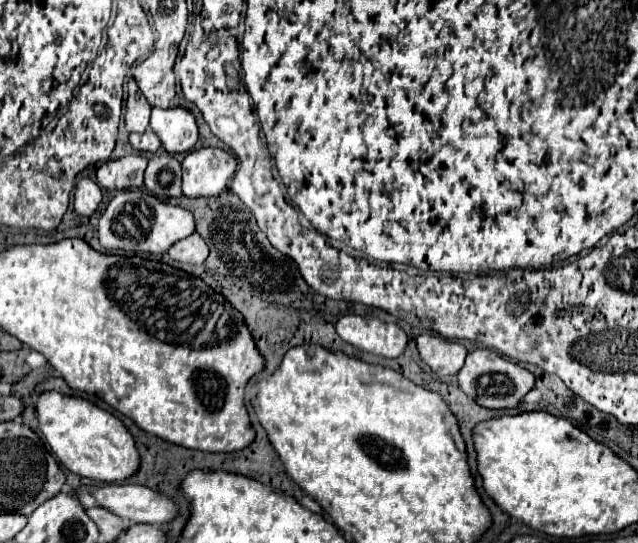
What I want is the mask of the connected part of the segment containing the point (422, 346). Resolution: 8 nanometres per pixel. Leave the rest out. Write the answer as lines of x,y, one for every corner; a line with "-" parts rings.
421,334
417,338
417,350
421,354
421,360
431,366
433,372
439,376
457,374
463,368
467,350
463,344
445,340
435,334

